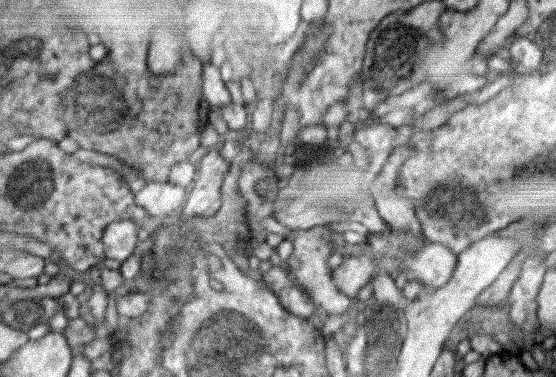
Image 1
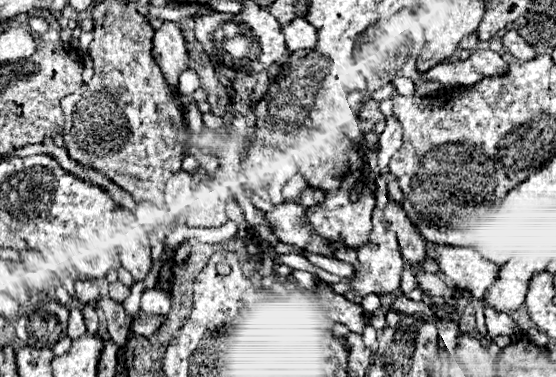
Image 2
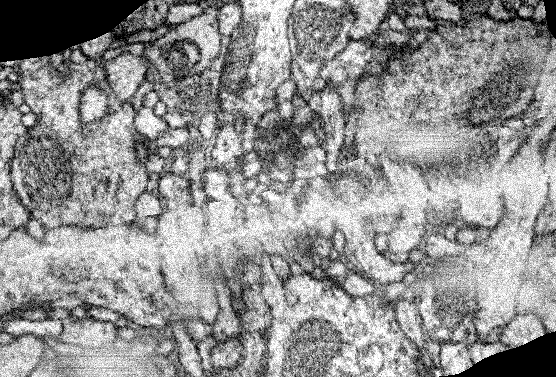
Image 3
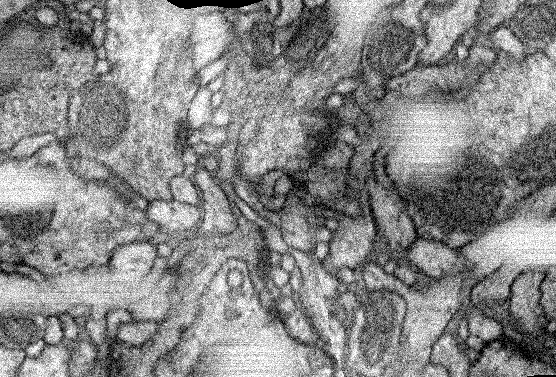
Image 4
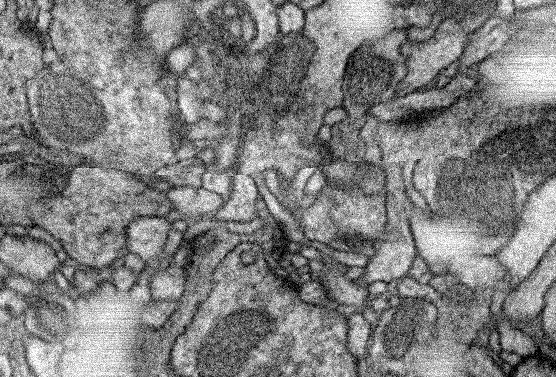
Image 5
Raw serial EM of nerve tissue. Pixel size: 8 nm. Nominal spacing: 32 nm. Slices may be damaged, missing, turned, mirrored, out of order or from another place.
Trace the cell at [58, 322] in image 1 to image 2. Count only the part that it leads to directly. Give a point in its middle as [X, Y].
[76, 327]

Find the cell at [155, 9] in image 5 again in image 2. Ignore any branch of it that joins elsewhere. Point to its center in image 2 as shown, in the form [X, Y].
[169, 49]

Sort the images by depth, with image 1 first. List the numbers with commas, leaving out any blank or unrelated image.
1, 3, 4, 5, 2

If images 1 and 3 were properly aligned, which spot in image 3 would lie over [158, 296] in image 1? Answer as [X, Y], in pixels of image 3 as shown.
[246, 334]

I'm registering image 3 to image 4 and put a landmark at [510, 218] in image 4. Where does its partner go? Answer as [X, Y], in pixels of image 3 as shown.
[515, 153]

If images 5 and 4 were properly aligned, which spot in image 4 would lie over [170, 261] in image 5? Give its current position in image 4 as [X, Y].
[153, 289]

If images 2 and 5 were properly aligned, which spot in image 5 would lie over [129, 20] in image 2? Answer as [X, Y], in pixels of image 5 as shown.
[101, 0]

